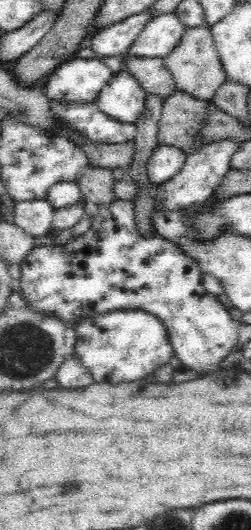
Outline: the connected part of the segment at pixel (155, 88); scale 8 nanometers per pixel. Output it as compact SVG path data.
M130 58L126 67L147 94L154 94L162 101L178 91L163 58Z

